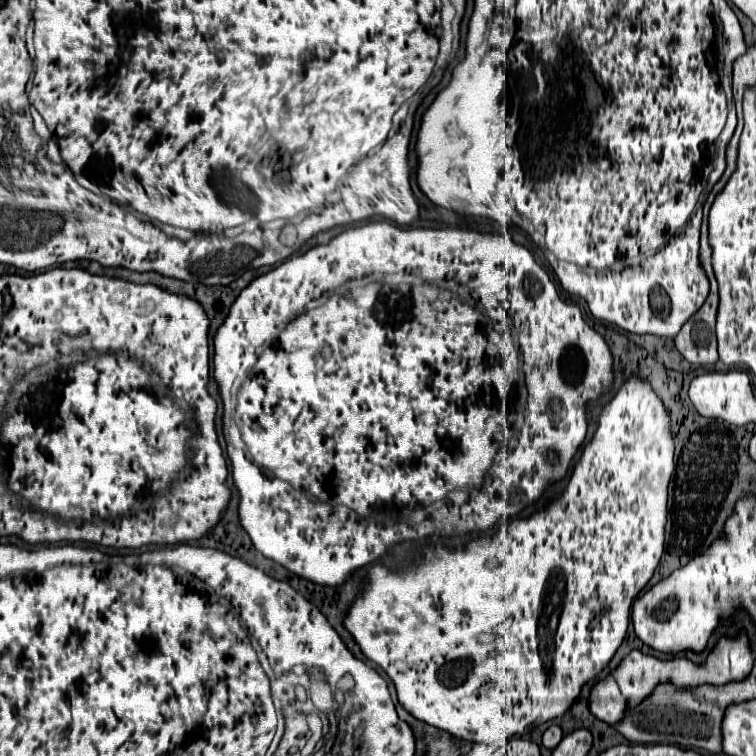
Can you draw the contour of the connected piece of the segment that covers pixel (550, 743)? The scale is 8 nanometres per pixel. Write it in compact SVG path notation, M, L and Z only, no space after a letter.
M551 725L551 727L543 733L543 745L545 745L547 749L555 749L561 739L563 739L563 731L561 731L559 725Z

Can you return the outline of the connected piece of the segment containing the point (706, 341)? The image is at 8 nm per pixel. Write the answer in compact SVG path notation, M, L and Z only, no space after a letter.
M711 279L711 293L705 305L685 323L685 327L675 337L677 351L697 365L711 365L719 361L717 339L715 339L715 319L719 307L717 281Z

